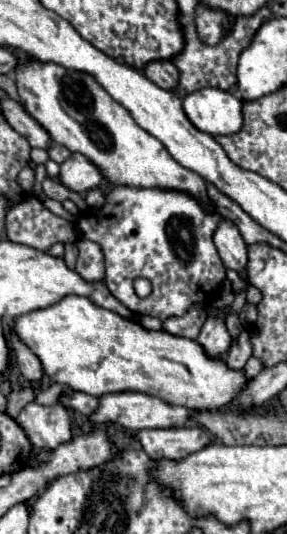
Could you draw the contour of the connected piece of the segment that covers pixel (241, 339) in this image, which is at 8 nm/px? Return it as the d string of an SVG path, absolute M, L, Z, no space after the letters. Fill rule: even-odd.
M243 330L231 344L227 352L227 364L229 368L243 368L249 356L253 354L253 344L251 344L251 332Z

